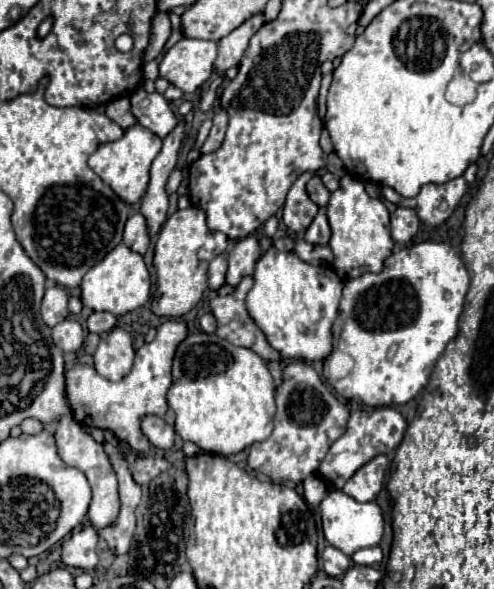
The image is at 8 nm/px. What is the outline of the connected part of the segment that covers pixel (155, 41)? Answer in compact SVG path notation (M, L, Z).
M158 12L154 16L154 24L152 24L152 36L150 36L150 44L144 52L144 62L156 60L166 44L166 40L170 38L170 20L166 12Z

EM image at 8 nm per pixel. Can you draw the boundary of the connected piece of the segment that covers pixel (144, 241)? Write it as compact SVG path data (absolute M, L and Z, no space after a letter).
M132 214L124 226L124 240L122 240L132 252L138 252L138 254L144 254L148 244L150 244L150 238L148 238L148 232L146 232L146 222L144 222L144 216L142 214Z

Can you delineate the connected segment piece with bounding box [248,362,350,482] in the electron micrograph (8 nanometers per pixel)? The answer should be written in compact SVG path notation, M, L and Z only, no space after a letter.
M306 362L286 364L282 378L284 382L276 390L278 408L274 414L274 432L264 442L250 446L248 466L272 480L302 482L318 470L318 464L324 460L330 444L346 432L350 410L322 384L320 376Z

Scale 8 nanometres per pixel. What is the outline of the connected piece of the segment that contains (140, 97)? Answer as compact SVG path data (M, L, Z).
M136 90L130 96L130 102L132 102L132 112L134 112L138 124L152 130L158 138L166 138L178 126L178 118L170 110L170 106L162 94L158 94L158 92L148 94L144 90Z

